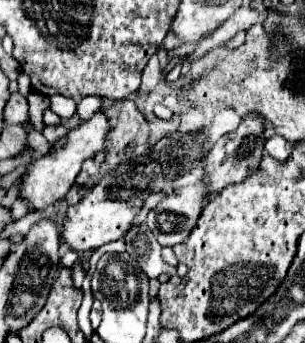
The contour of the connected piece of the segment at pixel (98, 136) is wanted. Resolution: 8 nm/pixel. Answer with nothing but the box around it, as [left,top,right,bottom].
[20,113,108,211]

